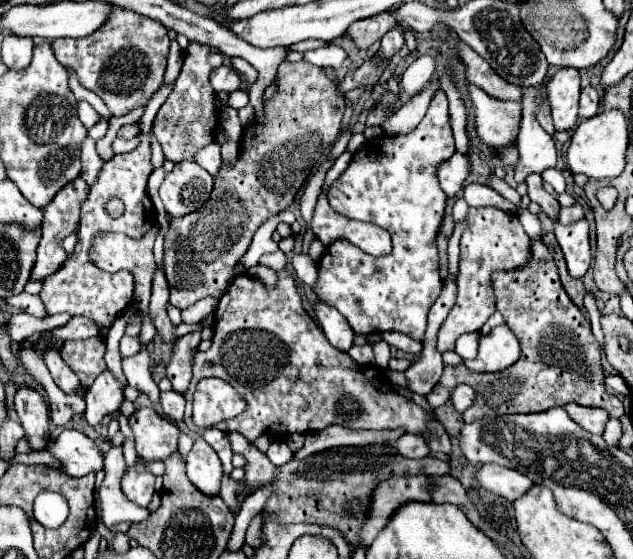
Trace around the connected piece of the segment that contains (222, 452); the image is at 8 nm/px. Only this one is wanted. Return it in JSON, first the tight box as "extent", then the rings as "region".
{"extent":[202,430,232,475],"region":[[[206,430],[202,434],[202,438],[216,450],[218,458],[222,460],[224,474],[230,475],[232,472],[232,450],[230,450],[230,444],[228,444],[226,434],[220,432],[220,430]]]}

